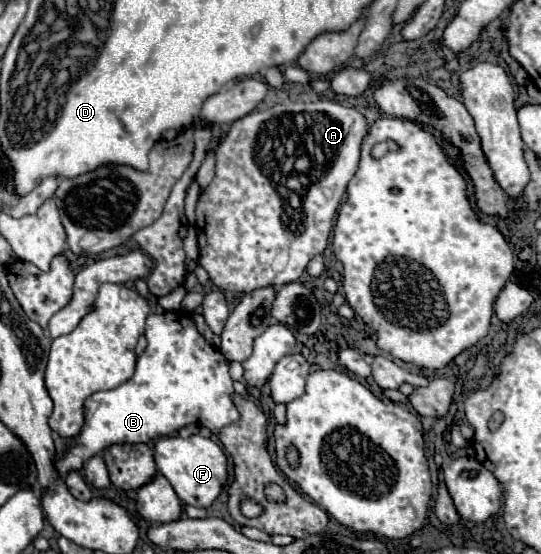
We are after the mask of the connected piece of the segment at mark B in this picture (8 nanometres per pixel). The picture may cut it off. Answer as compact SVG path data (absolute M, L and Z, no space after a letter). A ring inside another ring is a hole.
M177 311L173 313L151 313L147 317L145 325L145 337L147 337L147 347L143 355L137 359L137 369L129 381L123 385L109 389L109 391L97 391L85 401L85 423L81 433L77 435L77 445L65 449L61 457L55 459L55 471L59 475L67 475L69 471L81 469L83 463L103 451L109 445L115 443L151 443L157 437L165 437L171 433L177 433L181 427L199 423L207 427L211 433L221 433L223 427L239 421L239 411L233 403L233 379L229 375L229 361L215 349L213 345L207 343L207 339L197 331L193 319Z

